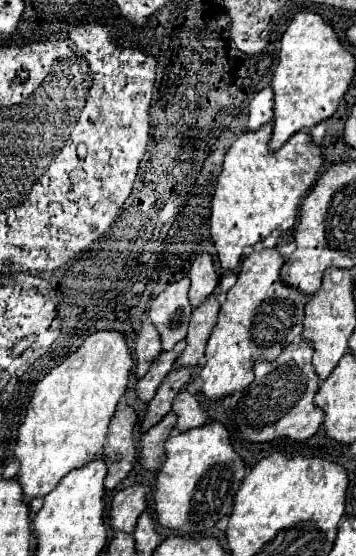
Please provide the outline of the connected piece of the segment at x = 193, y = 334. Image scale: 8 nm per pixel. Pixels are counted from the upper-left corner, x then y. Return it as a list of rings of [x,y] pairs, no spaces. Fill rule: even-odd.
[[[210,294],[204,300],[204,304],[194,308],[192,318],[190,318],[188,336],[186,336],[188,346],[182,352],[182,356],[176,360],[174,368],[200,364],[200,360],[204,356],[204,348],[206,348],[208,338],[210,338],[210,332],[212,332],[212,328],[216,324],[216,318],[218,318],[218,310],[220,310],[220,302],[218,302],[216,294]]]

